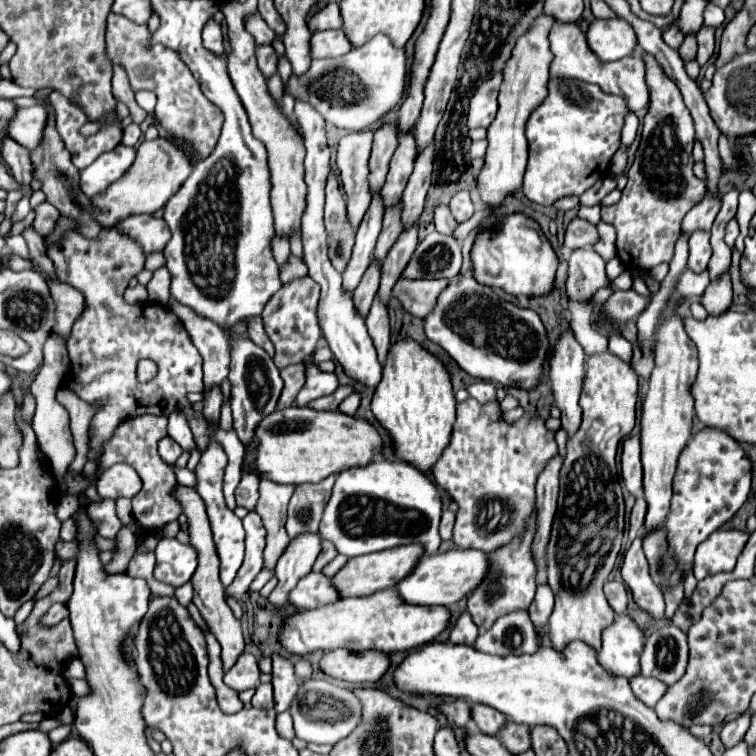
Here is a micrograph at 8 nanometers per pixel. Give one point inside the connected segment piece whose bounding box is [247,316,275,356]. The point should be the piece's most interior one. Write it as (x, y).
(256, 333)

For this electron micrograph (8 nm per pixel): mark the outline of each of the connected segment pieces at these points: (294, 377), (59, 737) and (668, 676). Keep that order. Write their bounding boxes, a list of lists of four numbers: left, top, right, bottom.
[[277,356,311,408],[47,726,71,746],[641,624,689,686]]

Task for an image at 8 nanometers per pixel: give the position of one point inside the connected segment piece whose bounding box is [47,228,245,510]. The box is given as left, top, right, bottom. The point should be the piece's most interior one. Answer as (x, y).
(111, 336)

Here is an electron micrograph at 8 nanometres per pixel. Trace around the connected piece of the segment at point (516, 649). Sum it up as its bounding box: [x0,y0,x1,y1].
[475,612,539,656]

